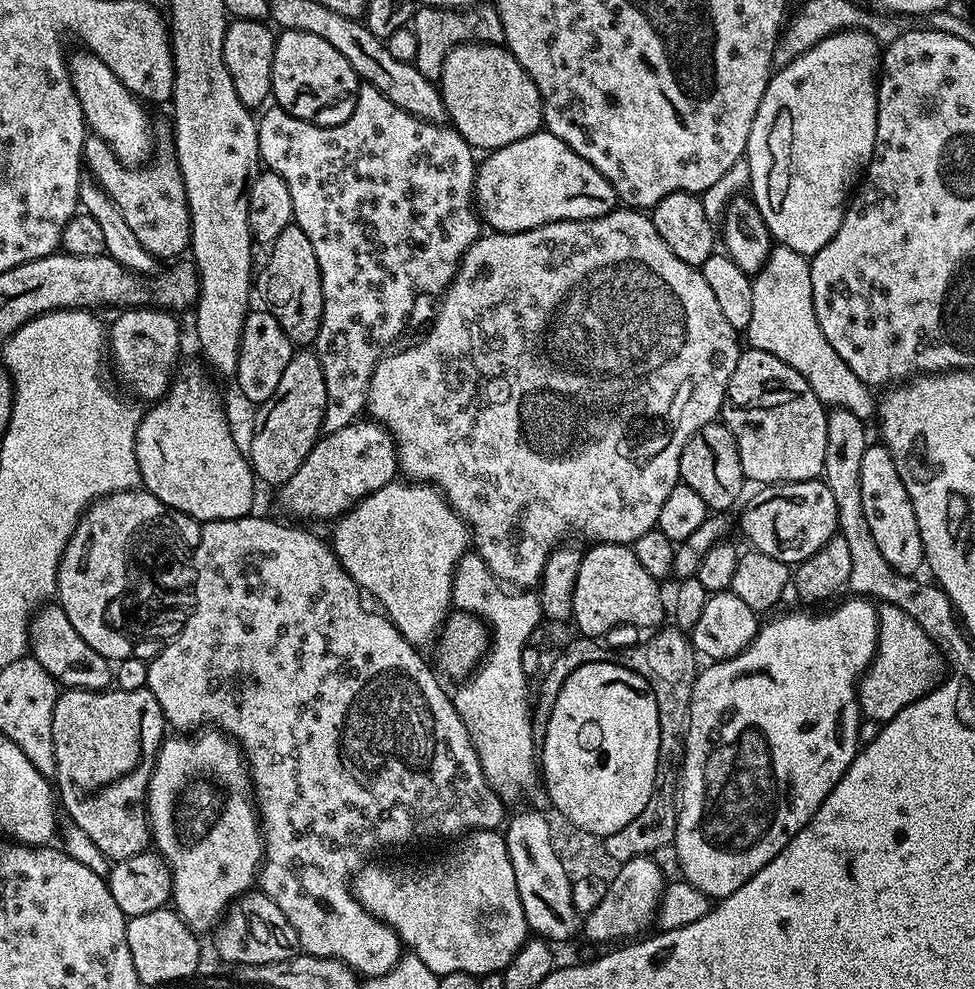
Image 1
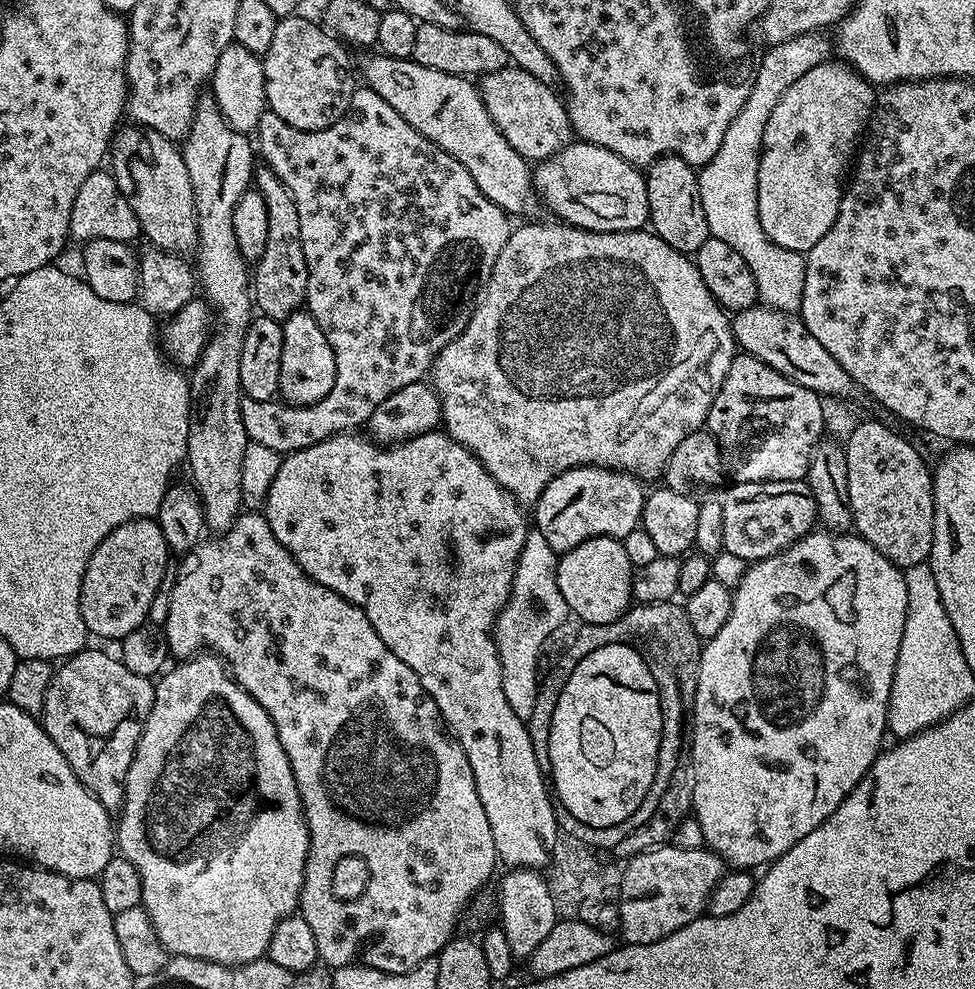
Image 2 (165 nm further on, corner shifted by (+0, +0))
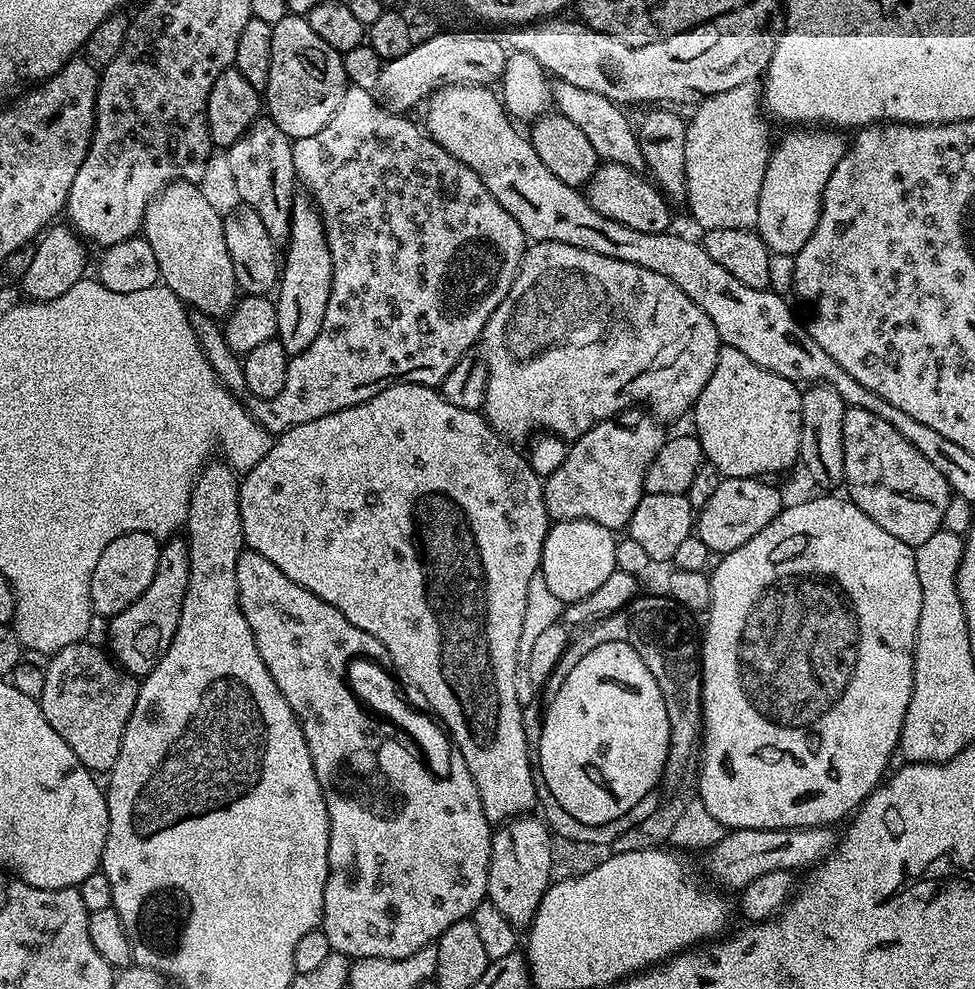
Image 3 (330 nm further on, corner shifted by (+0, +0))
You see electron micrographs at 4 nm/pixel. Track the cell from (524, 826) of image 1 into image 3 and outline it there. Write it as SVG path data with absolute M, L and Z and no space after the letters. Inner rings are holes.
M395 384L358 406L284 429L273 439L270 454L266 454L258 466L243 473L240 480L240 517L245 545L251 551L262 554L266 562L274 562L274 566L278 566L290 582L298 582L298 586L318 594L322 602L330 602L330 606L354 622L358 630L366 630L366 634L378 638L378 642L386 646L401 676L422 690L428 708L438 717L439 723L462 754L474 778L474 786L478 786L484 816L493 826L522 817L531 813L531 808L537 807L538 780L534 775L533 757L532 760L528 757L528 736L524 733L525 709L518 702L516 670L520 663L522 626L526 618L526 590L530 590L530 578L540 571L550 517L544 501L544 480L532 469L527 455L516 448L519 447L515 443L493 430L480 412L462 410L462 406L446 402L444 395L435 387Z

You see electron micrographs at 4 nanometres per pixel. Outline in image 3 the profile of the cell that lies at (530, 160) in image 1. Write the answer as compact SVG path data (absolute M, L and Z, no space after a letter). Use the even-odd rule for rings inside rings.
M601 163L586 185L590 206L594 206L598 214L630 226L630 230L642 230L646 234L669 231L673 227L672 212L668 209L669 201L651 179L648 181L643 180L644 178L641 173L630 170L622 164Z

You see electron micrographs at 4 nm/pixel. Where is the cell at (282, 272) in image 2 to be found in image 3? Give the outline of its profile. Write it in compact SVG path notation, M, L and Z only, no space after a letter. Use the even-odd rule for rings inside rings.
M270 118L257 119L251 128L226 150L228 172L240 195L239 203L250 207L266 226L277 246L287 245L292 217L292 199L298 195L298 181L292 157L293 141L289 140Z

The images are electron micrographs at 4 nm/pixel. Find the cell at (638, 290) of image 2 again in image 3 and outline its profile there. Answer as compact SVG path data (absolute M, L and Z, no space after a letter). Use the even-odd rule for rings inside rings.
M542 240L529 243L522 258L522 266L518 270L506 298L502 298L498 310L494 310L494 314L490 314L484 327L482 351L488 363L488 389L486 390L482 415L491 424L493 430L512 442L520 442L520 439L527 432L533 431L532 433L535 433L537 430L547 430L568 442L577 440L582 434L590 431L595 424L600 424L603 420L613 419L612 408L616 402L614 394L636 372L640 372L642 368L654 366L654 364L656 366L670 364L684 350L686 350L686 354L690 354L690 346L688 346L690 336L692 336L692 378L684 380L684 388L688 390L690 398L697 399L698 394L702 394L706 382L710 382L710 374L714 374L714 366L718 362L722 341L718 330L714 330L714 322L710 322L708 315L686 293L678 290L678 286L674 286L674 282L670 282L670 278L666 278L654 270L646 270L646 266L634 266L634 262L622 262L618 258L606 258L606 254L582 250L578 246L570 246L562 242Z

